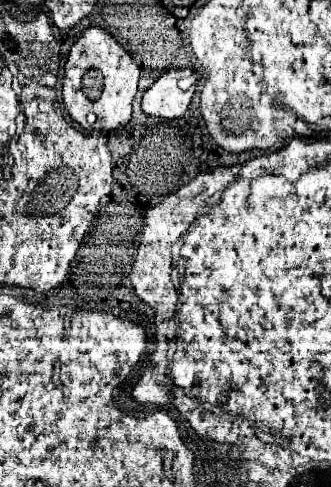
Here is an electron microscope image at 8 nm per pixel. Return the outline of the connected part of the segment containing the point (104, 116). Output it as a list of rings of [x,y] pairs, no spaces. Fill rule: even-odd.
[[[90,27],[76,41],[76,71],[84,71],[80,77],[64,79],[64,105],[68,115],[80,123],[86,131],[116,131],[122,129],[132,117],[132,99],[138,89],[140,67],[134,63],[132,55],[102,27]],[[90,69],[98,69],[104,79],[102,95],[92,101],[82,91],[82,79]]]

